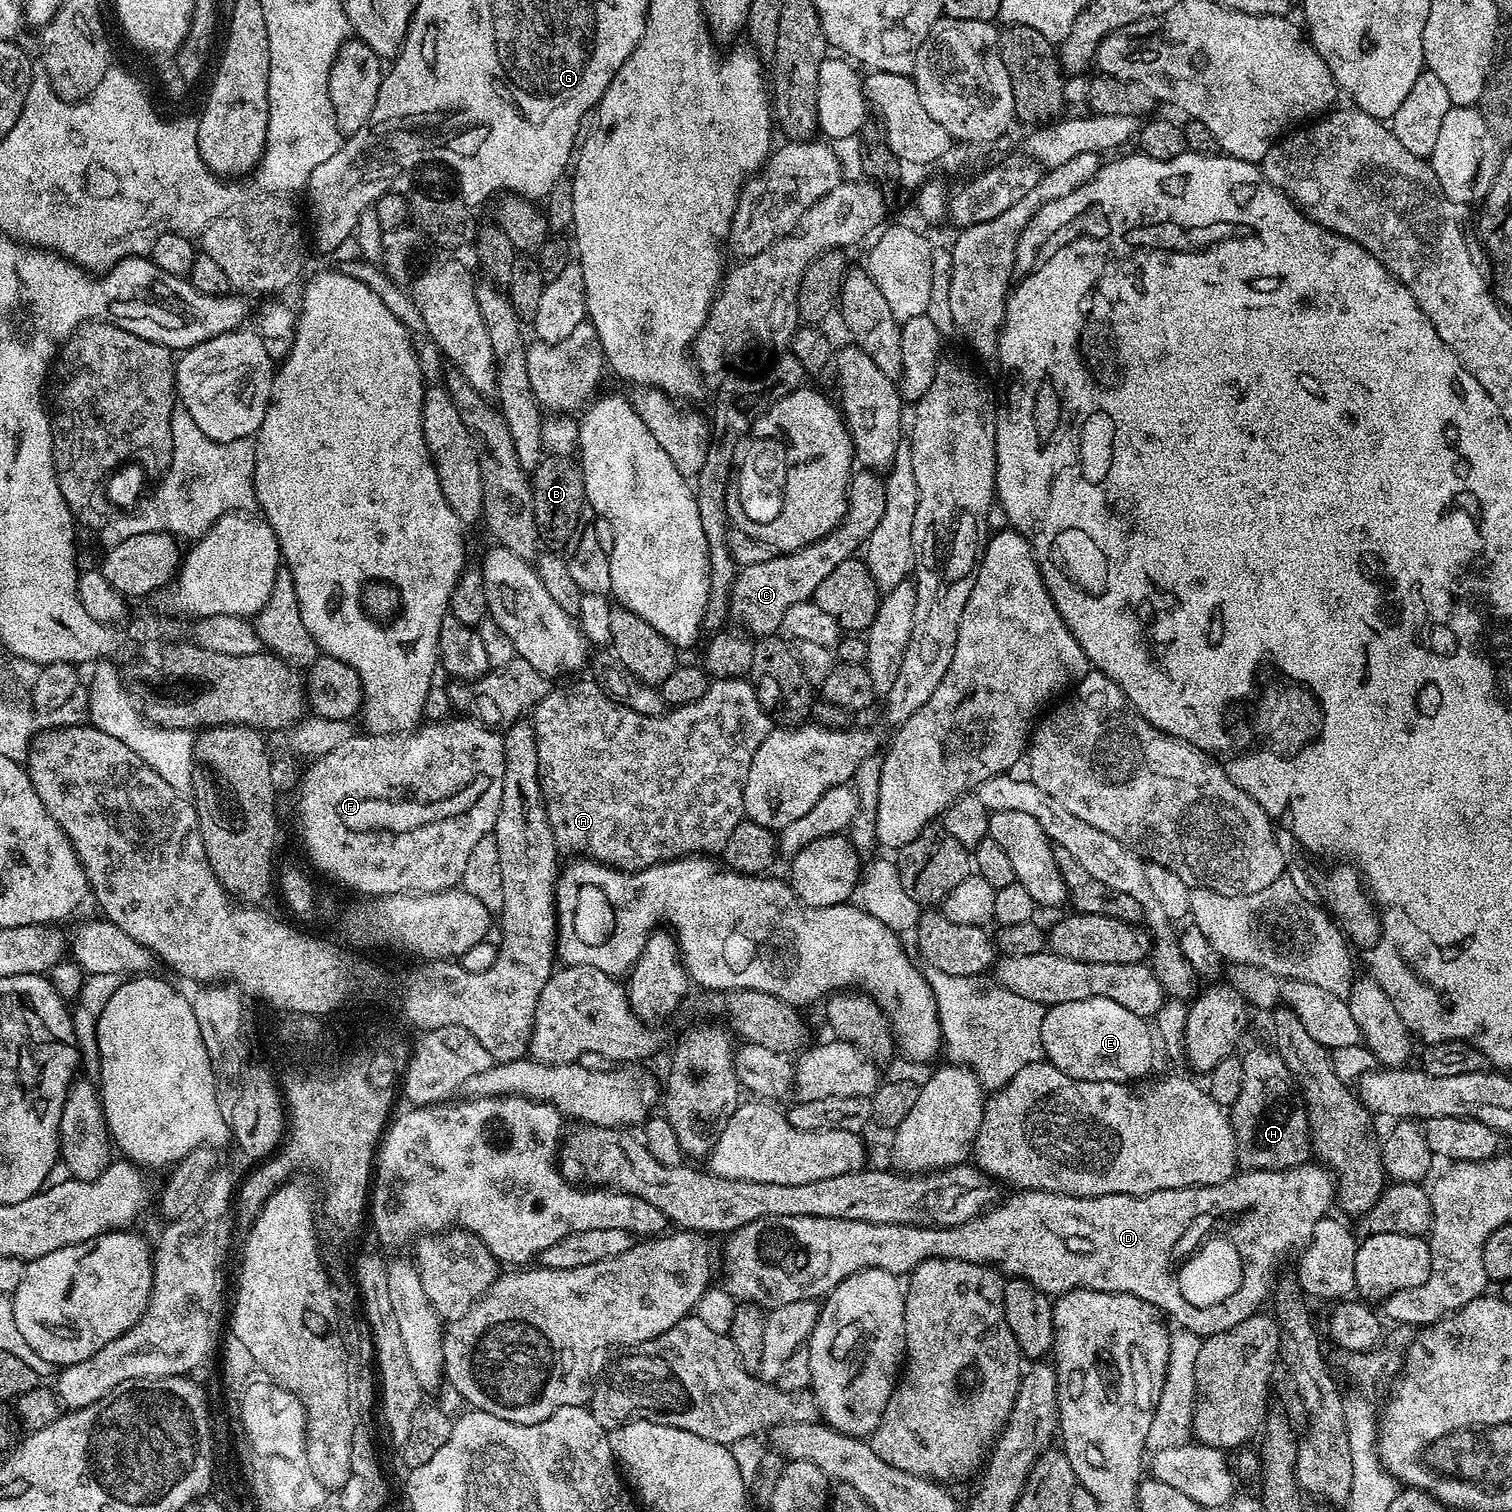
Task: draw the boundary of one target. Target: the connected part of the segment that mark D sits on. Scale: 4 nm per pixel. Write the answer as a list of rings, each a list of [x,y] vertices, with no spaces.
[[[1309,1162],[1277,1172],[1244,1170],[1221,1184],[1158,1190],[1145,1196],[1067,1196],[1061,1192],[1043,1192],[1040,1188],[1016,1190],[1011,1194],[1013,1196],[1005,1195],[988,1211],[952,1228],[927,1224],[875,1224],[822,1216],[763,1216],[727,1233],[722,1284],[737,1301],[771,1310],[790,1302],[827,1297],[843,1280],[850,1278],[850,1274],[867,1268],[887,1272],[900,1268],[907,1274],[923,1260],[938,1256],[947,1260],[990,1264],[999,1268],[1005,1277],[1026,1280],[1052,1298],[1075,1288],[1130,1294],[1150,1302],[1170,1320],[1172,1316],[1173,1325],[1203,1338],[1222,1334],[1222,1330],[1230,1330],[1230,1326],[1238,1326],[1238,1322],[1257,1315],[1259,1308],[1256,1307],[1267,1296],[1269,1299],[1278,1275],[1277,1268],[1244,1268],[1246,1260],[1240,1254],[1240,1244],[1234,1240],[1234,1232],[1228,1234],[1222,1226],[1210,1228],[1210,1242],[1232,1242],[1240,1268],[1182,1268],[1184,1262],[1194,1261],[1194,1244],[1208,1230],[1208,1224],[1212,1220],[1222,1220],[1226,1214],[1244,1214],[1250,1224],[1264,1222],[1266,1214],[1266,1220],[1270,1222],[1272,1210],[1276,1210],[1276,1214],[1284,1214],[1284,1220],[1288,1220],[1288,1236],[1294,1236],[1294,1242],[1300,1240],[1306,1244],[1316,1223],[1329,1215],[1328,1207],[1333,1207],[1336,1181],[1323,1164]]]

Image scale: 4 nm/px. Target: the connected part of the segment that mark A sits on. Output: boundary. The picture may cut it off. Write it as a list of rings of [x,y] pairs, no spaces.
[[[585,678],[585,680],[573,679],[571,682],[564,682],[561,688],[553,687],[547,694],[546,698],[542,698],[542,702],[538,702],[536,707],[530,713],[530,723],[534,730],[534,738],[536,739],[536,749],[538,750],[538,770],[540,771],[540,789],[542,790],[542,798],[544,799],[544,809],[546,810],[546,818],[550,822],[550,830],[554,836],[554,842],[557,849],[561,853],[576,852],[577,857],[587,858],[589,860],[598,860],[602,864],[611,864],[614,868],[622,868],[626,872],[639,872],[642,868],[649,868],[655,864],[662,864],[666,860],[681,860],[684,856],[699,856],[701,854],[712,854],[723,849],[726,838],[730,838],[730,834],[734,834],[734,826],[738,826],[741,820],[745,819],[744,815],[744,783],[746,782],[746,774],[750,774],[750,766],[754,762],[754,754],[758,754],[758,746],[773,730],[774,720],[770,715],[769,709],[758,698],[758,694],[754,690],[751,679],[748,678],[726,678],[725,680],[713,679],[708,685],[706,694],[702,694],[702,698],[698,698],[698,702],[690,702],[673,707],[671,710],[665,711],[662,716],[647,716],[646,714],[638,714],[634,710],[630,710],[626,706],[622,706],[618,702],[614,702],[611,696],[605,694],[604,691],[596,685],[595,680]]]

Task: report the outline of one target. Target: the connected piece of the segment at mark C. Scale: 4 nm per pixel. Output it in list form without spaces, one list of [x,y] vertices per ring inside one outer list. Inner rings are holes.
[[[860,470],[853,475],[852,479],[848,481],[848,495],[846,497],[847,508],[844,514],[843,520],[840,521],[839,524],[836,525],[834,530],[830,530],[826,533],[826,535],[821,538],[821,540],[815,540],[812,544],[807,544],[806,546],[802,546],[797,550],[797,552],[790,552],[787,554],[774,554],[770,560],[770,562],[754,562],[754,566],[746,566],[745,568],[740,568],[736,574],[736,580],[732,584],[731,589],[728,593],[728,603],[726,605],[727,611],[730,613],[731,619],[732,616],[737,620],[739,627],[741,629],[747,630],[753,637],[759,638],[761,636],[770,636],[776,633],[779,633],[784,626],[784,619],[786,618],[786,610],[790,610],[790,606],[794,606],[798,602],[802,602],[803,600],[812,600],[816,595],[816,590],[818,588],[819,583],[823,581],[823,579],[827,578],[828,575],[834,571],[837,566],[842,562],[846,562],[847,560],[853,559],[863,549],[864,545],[868,543],[868,539],[870,538],[870,534],[874,534],[874,526],[878,526],[878,522],[882,519],[882,510],[886,510],[886,490],[884,489],[884,480],[881,479],[877,473],[869,472],[867,470]]]

